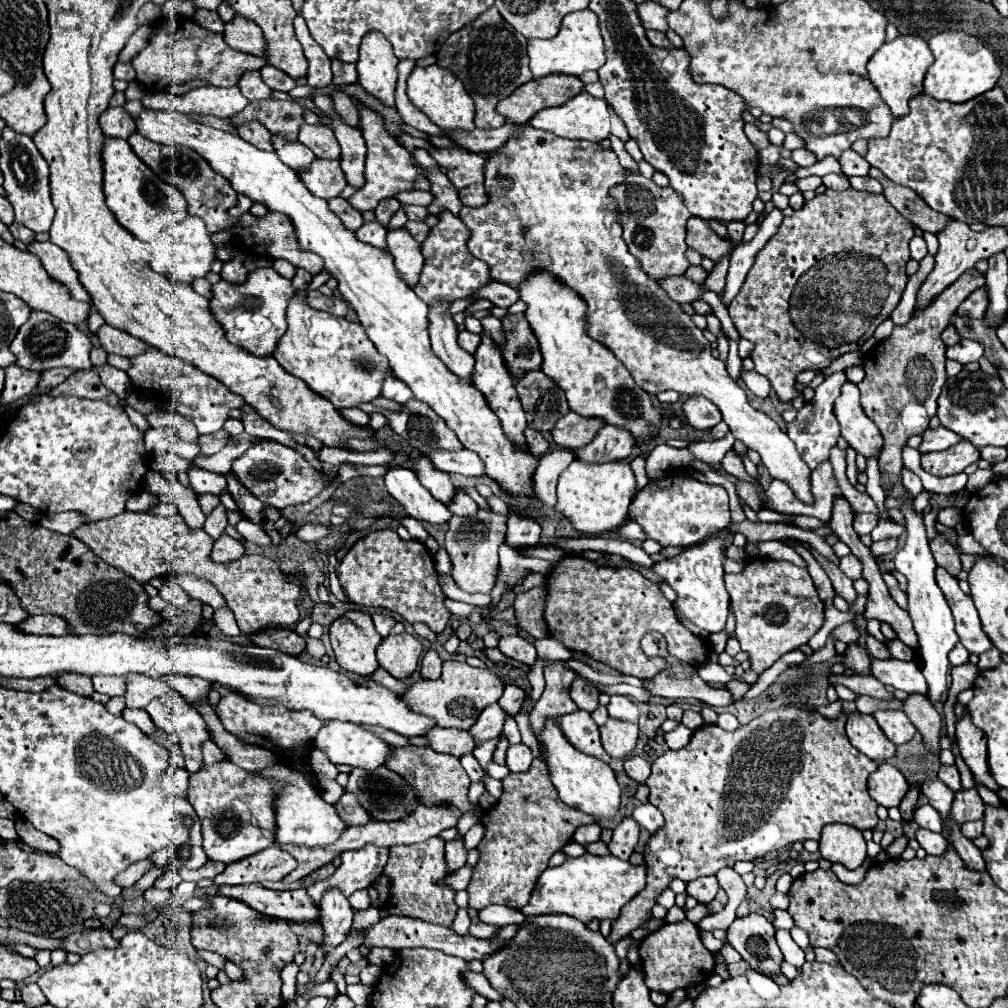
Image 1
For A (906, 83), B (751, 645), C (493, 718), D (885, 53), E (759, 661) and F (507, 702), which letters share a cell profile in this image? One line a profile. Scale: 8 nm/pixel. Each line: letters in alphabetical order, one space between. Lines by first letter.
A D
B E
C
F

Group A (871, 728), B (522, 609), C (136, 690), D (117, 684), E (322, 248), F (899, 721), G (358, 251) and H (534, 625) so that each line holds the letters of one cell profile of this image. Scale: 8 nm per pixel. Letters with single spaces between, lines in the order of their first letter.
A
B H
C
D
E G
F

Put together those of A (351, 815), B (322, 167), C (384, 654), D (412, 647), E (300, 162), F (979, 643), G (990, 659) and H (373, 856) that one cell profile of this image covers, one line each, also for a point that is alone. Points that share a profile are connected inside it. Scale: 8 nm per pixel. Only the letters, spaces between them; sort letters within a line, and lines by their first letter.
A
B
C D
E
F
G
H

